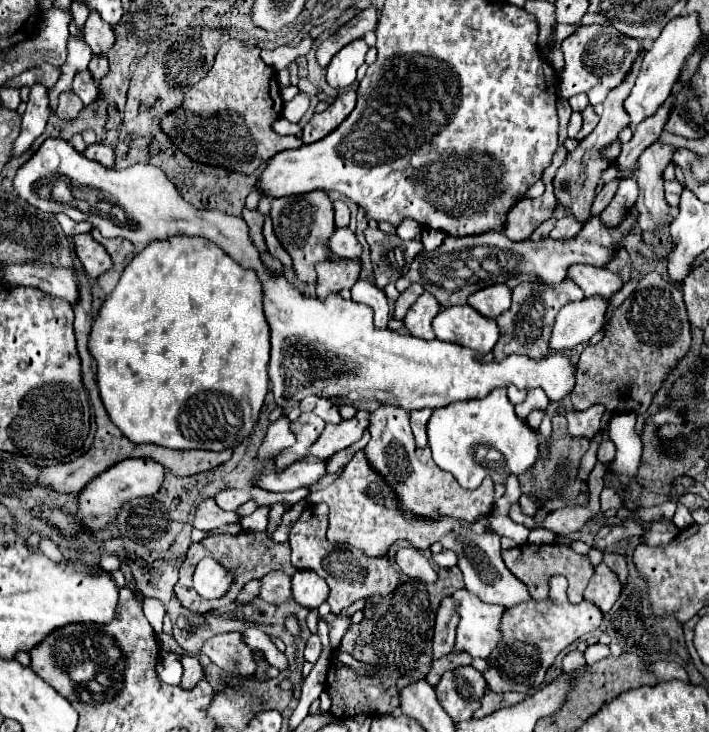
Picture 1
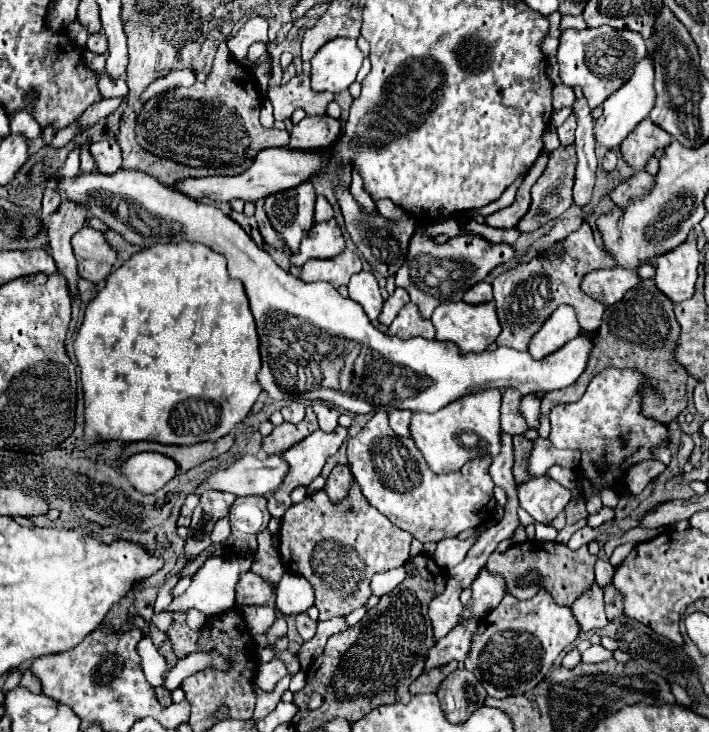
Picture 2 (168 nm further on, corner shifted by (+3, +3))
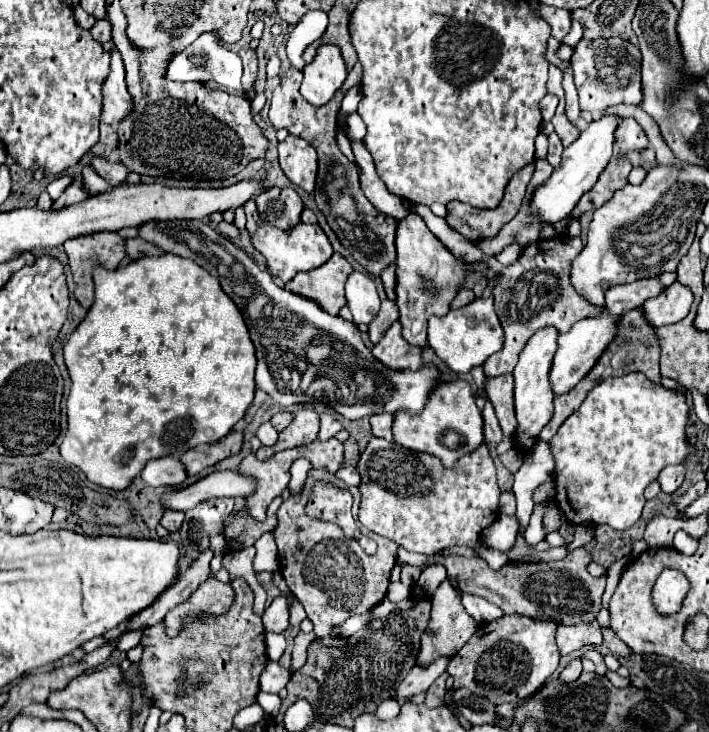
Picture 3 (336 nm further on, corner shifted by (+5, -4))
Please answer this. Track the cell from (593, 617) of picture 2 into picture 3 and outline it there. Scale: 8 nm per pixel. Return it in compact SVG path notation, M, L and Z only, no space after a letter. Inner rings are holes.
M598 621L594 623L578 623L578 625L560 625L556 635L558 647L562 655L568 655L584 645L600 645L602 643L602 629Z

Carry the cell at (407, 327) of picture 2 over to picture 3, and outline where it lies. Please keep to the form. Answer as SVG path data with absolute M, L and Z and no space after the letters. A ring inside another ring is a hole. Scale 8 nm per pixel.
M400 321L392 323L392 327L384 333L380 343L372 347L372 355L380 359L386 367L392 369L420 369L422 367L422 351L424 347L414 347L402 339Z

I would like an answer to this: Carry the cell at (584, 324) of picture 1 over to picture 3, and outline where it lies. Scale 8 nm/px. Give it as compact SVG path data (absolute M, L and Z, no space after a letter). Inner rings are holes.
M544 327L542 331L536 331L526 347L520 353L520 359L514 367L514 379L516 379L516 387L514 387L514 401L516 401L516 417L518 417L518 431L516 431L516 441L520 445L516 445L518 449L526 451L530 449L536 439L540 429L550 421L552 415L552 389L550 389L550 381L548 381L548 371L552 365L552 357L554 351L558 349L558 329L556 327Z

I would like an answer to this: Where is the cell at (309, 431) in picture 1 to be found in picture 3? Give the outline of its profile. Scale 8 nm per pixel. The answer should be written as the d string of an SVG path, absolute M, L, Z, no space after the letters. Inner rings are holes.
M302 409L294 413L292 423L280 433L278 441L272 447L260 447L256 451L258 459L268 459L270 455L284 451L284 449L292 449L292 447L300 447L300 445L308 445L316 439L318 435L318 413L312 409Z

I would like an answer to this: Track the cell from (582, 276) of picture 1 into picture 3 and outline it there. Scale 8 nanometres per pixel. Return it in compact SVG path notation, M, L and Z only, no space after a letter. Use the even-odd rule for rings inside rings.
M638 279L626 285L614 285L606 291L606 311L610 315L622 315L624 311L642 307L650 297L656 297L664 285L658 279Z

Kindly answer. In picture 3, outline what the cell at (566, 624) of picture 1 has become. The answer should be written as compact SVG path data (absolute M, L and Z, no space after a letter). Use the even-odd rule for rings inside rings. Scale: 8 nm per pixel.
M504 615L490 623L482 623L446 669L454 677L454 689L470 687L474 695L482 695L496 705L512 703L536 693L560 663L556 629L558 623L524 615Z

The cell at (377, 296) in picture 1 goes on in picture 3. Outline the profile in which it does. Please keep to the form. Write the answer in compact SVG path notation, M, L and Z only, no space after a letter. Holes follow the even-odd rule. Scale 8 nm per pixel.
M354 271L348 277L346 299L348 299L348 307L352 311L354 323L358 323L358 325L362 325L362 323L368 325L380 309L380 297L378 297L374 281L360 271Z

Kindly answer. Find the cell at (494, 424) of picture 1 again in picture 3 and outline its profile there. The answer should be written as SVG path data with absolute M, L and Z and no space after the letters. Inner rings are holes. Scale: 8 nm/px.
M462 379L438 385L420 415L398 411L394 415L392 431L398 445L420 453L430 453L438 457L446 469L452 469L454 461L458 461L462 455L468 455L484 443L482 411L476 405L476 395L472 387L468 385L468 381Z

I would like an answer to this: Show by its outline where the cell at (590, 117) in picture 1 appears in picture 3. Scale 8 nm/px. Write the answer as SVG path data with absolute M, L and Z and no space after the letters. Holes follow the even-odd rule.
M550 133L550 149L548 149L548 161L550 161L550 165L552 167L558 167L558 163L560 163L560 157L562 157L562 151L564 151L564 147L562 147L562 141L558 139L558 135L556 133Z

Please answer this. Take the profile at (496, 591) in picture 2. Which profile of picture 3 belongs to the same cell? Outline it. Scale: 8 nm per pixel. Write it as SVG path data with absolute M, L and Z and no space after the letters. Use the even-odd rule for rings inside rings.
M446 579L432 595L432 619L426 633L422 635L418 665L428 665L438 655L446 655L446 657L456 655L462 649L462 645L474 635L474 631L478 631L478 621L472 615L468 615L468 611L465 611L462 605L458 605L458 593Z

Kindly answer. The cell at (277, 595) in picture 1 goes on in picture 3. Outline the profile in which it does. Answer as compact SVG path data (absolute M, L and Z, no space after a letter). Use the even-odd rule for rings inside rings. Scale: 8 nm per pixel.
M206 579L188 601L178 605L164 617L166 631L170 637L174 637L178 635L180 623L186 615L198 615L198 613L222 615L230 609L230 603L234 603L234 589L230 587L230 583Z

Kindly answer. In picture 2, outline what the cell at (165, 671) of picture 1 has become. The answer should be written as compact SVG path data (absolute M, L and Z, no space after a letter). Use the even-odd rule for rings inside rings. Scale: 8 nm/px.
M144 636L138 646L136 646L136 652L142 658L142 668L144 668L144 674L146 674L146 680L158 688L162 686L164 682L164 672L166 672L166 660L160 656L160 652L156 650L156 646L152 644L152 640L148 636Z

